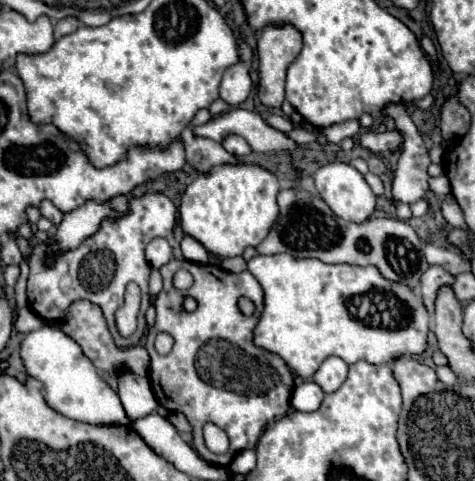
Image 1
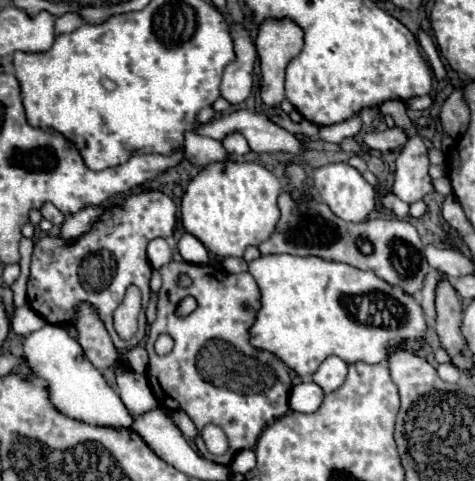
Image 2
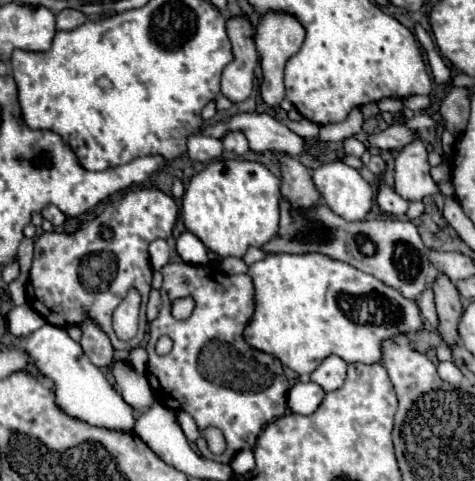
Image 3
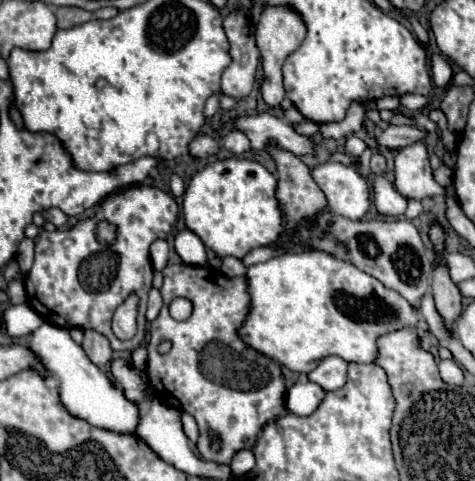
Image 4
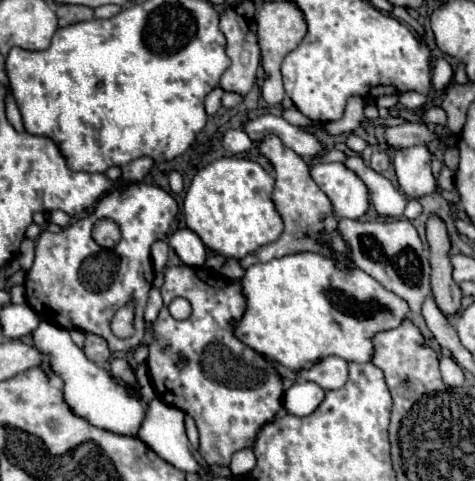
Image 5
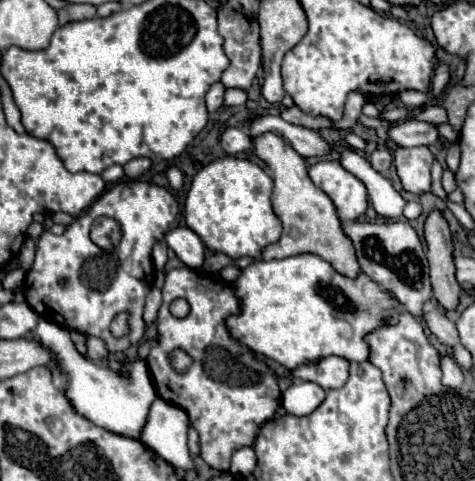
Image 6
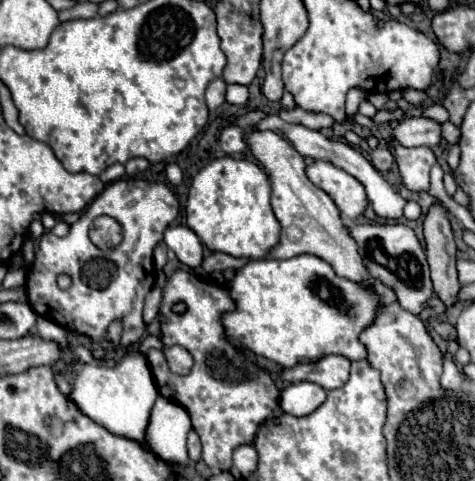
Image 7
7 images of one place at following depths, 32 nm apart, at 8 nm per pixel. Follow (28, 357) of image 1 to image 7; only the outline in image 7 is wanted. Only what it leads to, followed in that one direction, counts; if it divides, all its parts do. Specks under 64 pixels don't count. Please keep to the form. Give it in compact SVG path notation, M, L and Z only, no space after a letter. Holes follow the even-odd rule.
M38 316L36 326L38 326L38 334L40 334L42 338L46 338L46 340L56 340L56 342L66 350L66 330L64 330L64 328L60 328L56 322L46 320L46 318L42 318L42 316ZM66 350L66 356L72 358L72 366L78 372L76 380L72 382L72 394L70 398L76 402L76 406L96 420L100 426L108 428L112 434L130 438L140 442L146 450L152 450L146 442L146 428L150 422L150 410L159 395L158 388L154 384L150 366L146 362L146 354L140 350L126 352L114 368L108 366L94 366L94 364L82 364L74 358L70 350Z

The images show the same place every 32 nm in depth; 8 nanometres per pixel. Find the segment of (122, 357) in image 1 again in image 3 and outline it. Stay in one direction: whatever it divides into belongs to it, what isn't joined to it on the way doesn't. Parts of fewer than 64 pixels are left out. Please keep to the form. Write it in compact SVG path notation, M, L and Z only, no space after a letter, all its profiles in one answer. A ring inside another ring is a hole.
M84 322L84 324L80 324L80 328L82 328L80 344L82 344L86 356L90 358L90 362L98 368L110 366L114 348L112 348L108 336L104 332L100 332L100 328L96 328L96 324L92 324L92 322ZM142 346L130 352L130 364L132 364L134 370L140 372L140 374L146 372L146 360L148 360L148 354L146 354L146 350L144 350Z

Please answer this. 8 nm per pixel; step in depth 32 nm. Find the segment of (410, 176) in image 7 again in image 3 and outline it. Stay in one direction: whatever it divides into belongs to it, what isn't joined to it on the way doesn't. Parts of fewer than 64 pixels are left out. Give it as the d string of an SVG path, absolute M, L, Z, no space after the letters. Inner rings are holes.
M414 140L400 150L396 158L394 190L408 202L440 194L438 184L430 176L428 152L422 140Z

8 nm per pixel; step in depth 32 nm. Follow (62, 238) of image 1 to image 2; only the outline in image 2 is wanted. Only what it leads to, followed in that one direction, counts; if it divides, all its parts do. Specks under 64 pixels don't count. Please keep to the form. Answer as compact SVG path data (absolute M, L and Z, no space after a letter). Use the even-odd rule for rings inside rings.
M92 206L92 208L84 208L80 210L78 214L72 214L72 216L66 216L64 224L62 224L62 232L60 236L68 238L68 240L76 240L80 234L88 232L90 226L100 218L100 208Z

